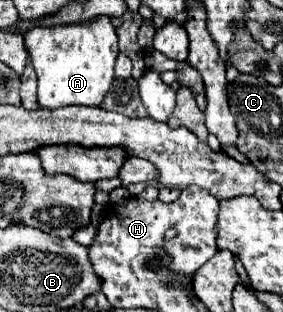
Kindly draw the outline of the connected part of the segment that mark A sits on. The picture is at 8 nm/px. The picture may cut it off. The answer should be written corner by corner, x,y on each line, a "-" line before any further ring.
101,16
97,20
91,20
89,24
61,24
51,28
31,28
25,34
25,44
31,54
33,68
37,72
37,102
39,108
51,110
61,106
95,106
99,108
103,102
103,96
109,92
111,82
115,80
115,60
119,54
117,48
117,34
109,18

